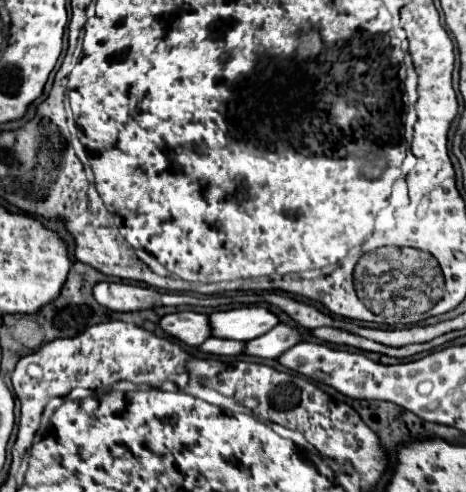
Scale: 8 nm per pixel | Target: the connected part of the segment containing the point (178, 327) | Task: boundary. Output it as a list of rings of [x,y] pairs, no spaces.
[[[175,312],[161,318],[161,328],[189,346],[201,346],[211,338],[211,320],[199,312]]]

